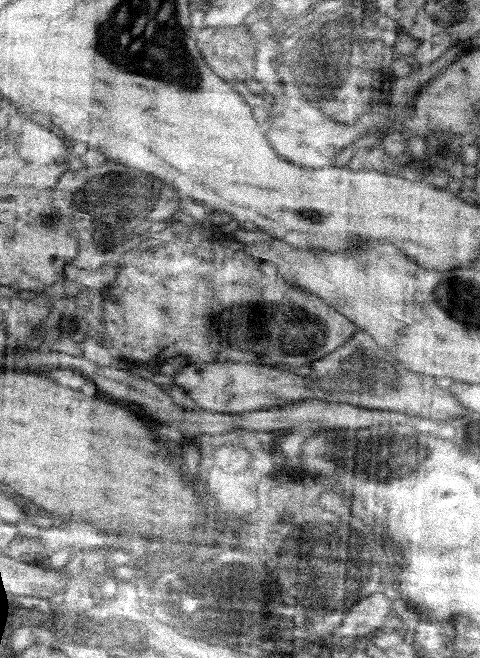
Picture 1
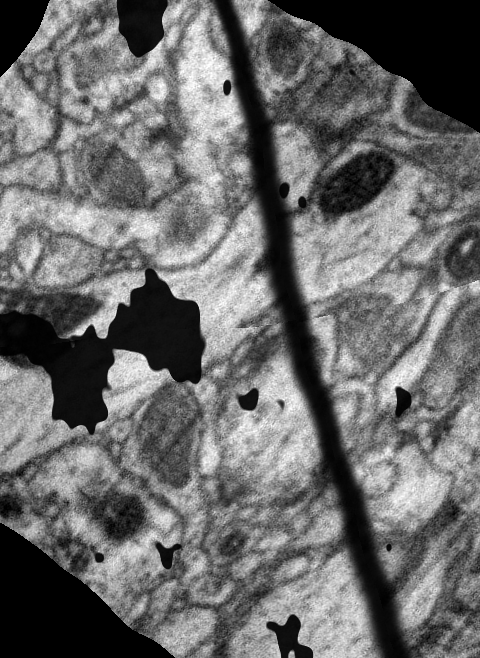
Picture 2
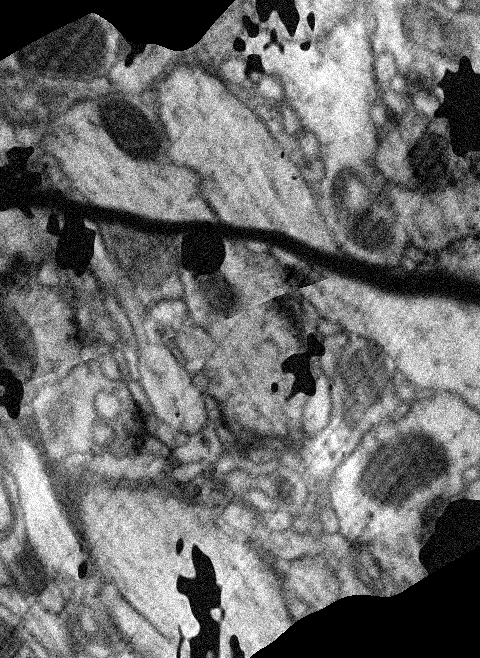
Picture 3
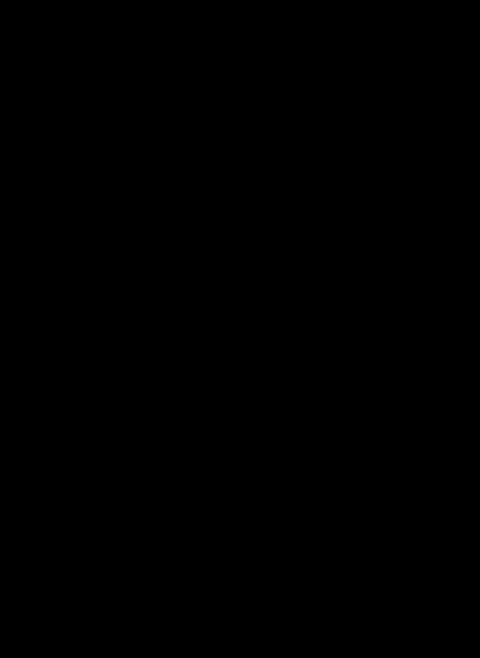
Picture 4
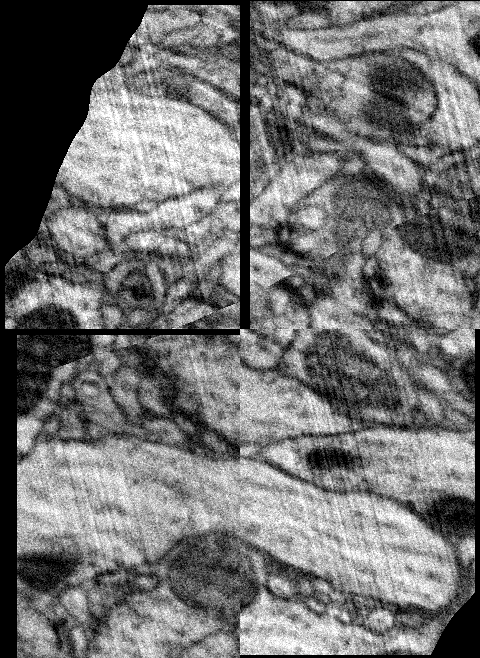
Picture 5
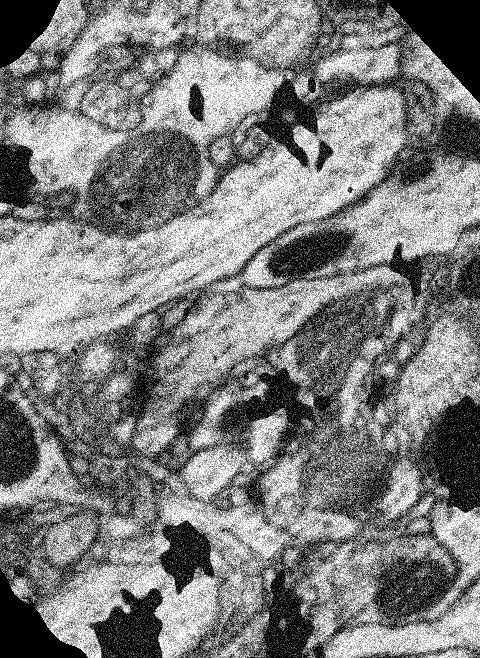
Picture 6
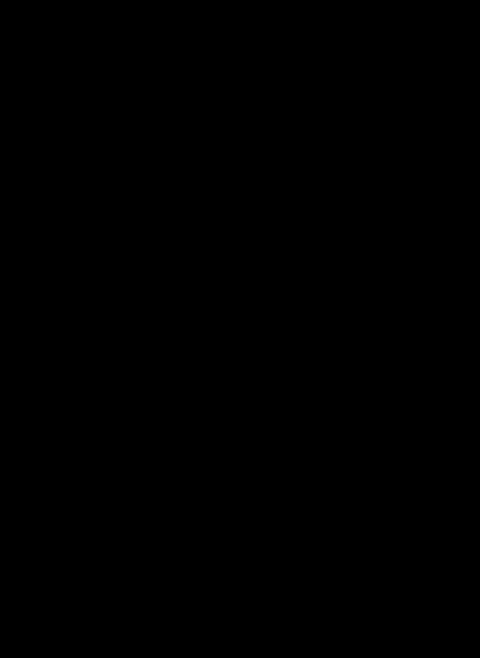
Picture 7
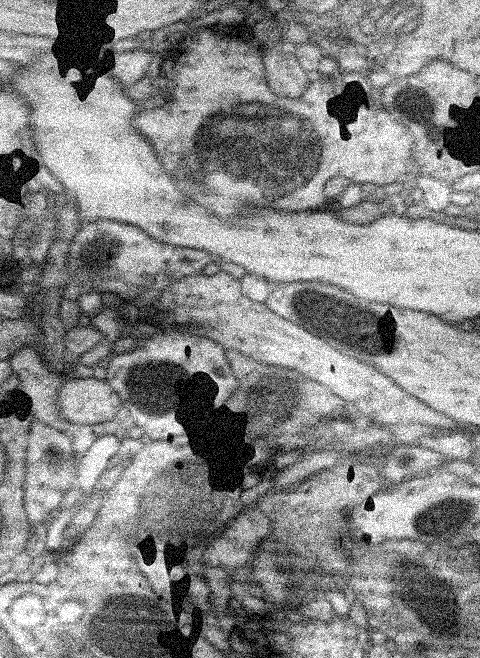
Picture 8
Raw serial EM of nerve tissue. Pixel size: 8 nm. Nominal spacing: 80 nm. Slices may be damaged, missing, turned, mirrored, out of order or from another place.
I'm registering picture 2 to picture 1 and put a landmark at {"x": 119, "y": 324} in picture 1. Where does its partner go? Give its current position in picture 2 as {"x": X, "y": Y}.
{"x": 265, "y": 500}

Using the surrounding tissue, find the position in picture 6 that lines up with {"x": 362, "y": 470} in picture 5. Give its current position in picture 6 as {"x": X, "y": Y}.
{"x": 327, "y": 240}

